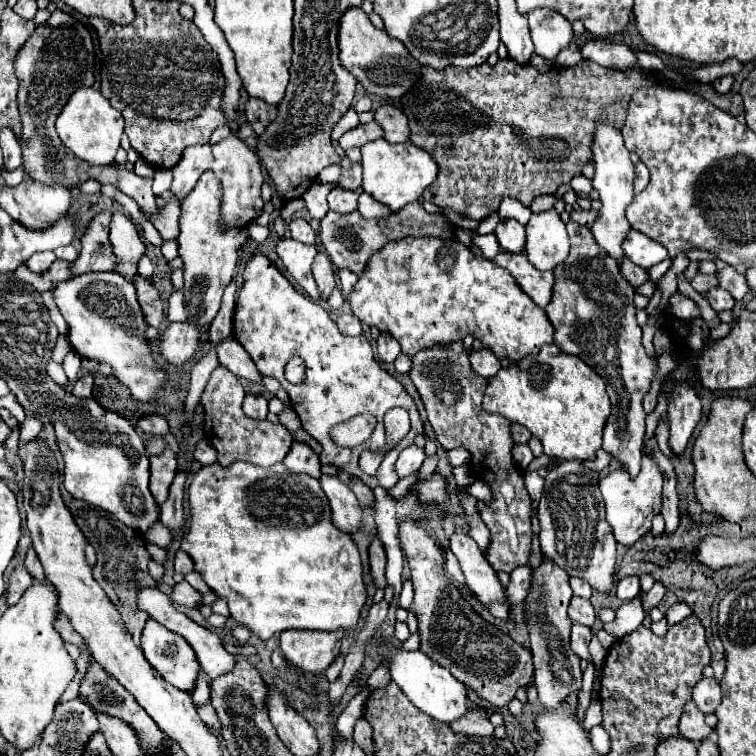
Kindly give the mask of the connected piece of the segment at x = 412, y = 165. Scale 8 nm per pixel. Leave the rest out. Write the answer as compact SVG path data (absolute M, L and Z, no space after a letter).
M385 138L367 142L361 146L363 154L363 184L361 188L373 196L377 202L387 204L393 212L403 208L409 202L417 202L423 190L435 180L437 176L437 164L435 160L421 150L419 146L411 144L411 152L407 150L407 144L391 144Z

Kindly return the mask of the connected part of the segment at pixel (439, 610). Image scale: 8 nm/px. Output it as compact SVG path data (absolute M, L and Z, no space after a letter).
M403 518L399 526L399 540L409 560L415 590L409 612L413 612L419 622L419 650L443 668L451 670L453 676L463 680L481 700L486 700L495 708L507 706L519 688L533 682L531 652L497 626L483 620L461 596L461 592L455 592L457 588L445 578L443 552L423 528L419 528L411 518Z

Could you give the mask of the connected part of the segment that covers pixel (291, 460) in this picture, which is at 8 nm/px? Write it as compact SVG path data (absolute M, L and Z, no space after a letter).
M293 442L289 454L285 456L283 464L293 472L303 472L313 478L321 476L321 462L319 456L305 444L305 442Z

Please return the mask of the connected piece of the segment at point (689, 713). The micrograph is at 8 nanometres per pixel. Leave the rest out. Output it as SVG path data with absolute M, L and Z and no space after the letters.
M693 700L687 702L685 710L681 714L681 720L679 720L679 732L695 744L701 742L703 738L709 738L713 728L709 728L703 718L705 718L705 714L697 708L697 704Z

